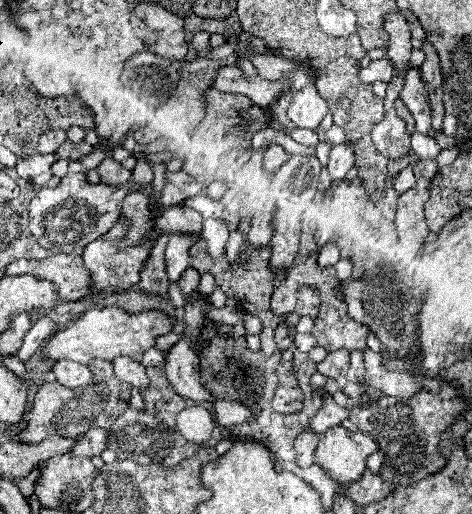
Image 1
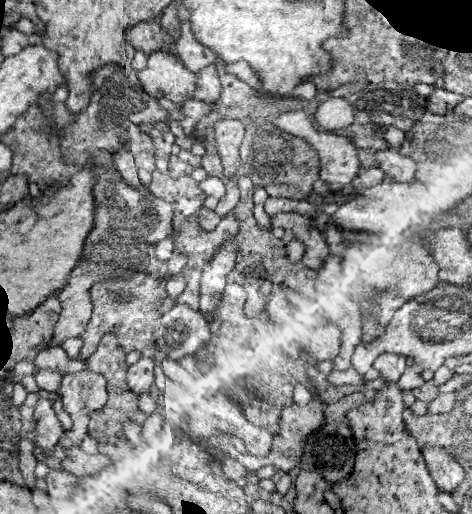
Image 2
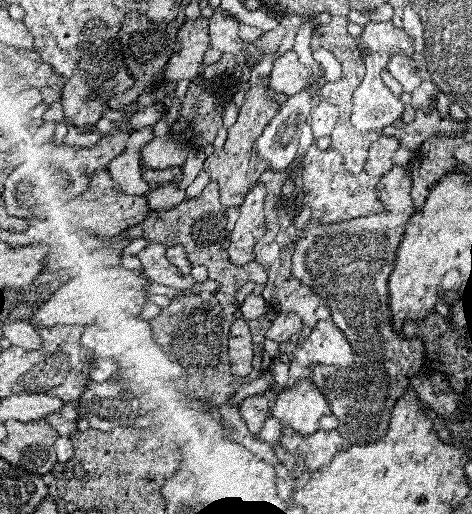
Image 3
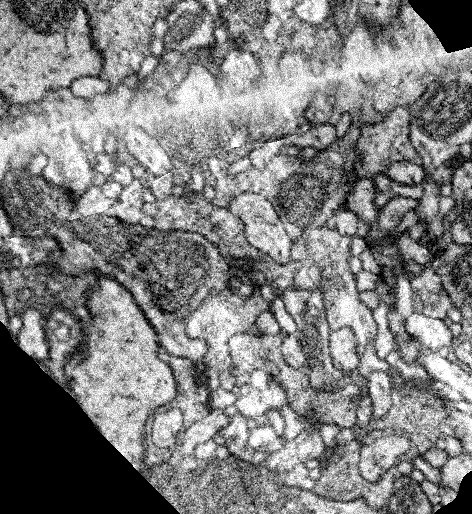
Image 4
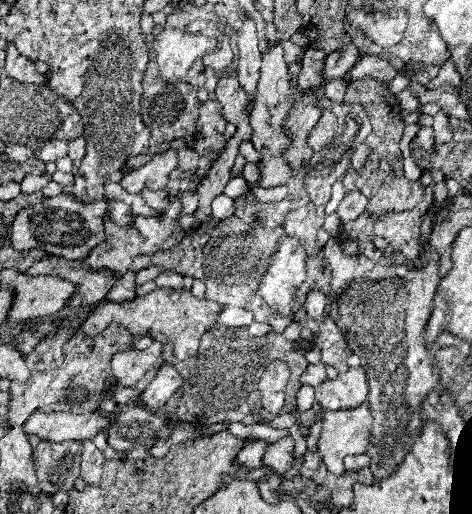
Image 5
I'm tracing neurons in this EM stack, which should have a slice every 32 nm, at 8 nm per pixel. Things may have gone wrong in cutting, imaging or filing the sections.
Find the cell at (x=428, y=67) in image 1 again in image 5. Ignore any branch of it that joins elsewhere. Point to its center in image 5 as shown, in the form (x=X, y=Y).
(x=448, y=73)

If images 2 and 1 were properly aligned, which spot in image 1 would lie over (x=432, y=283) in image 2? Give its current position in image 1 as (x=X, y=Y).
(x=89, y=251)

